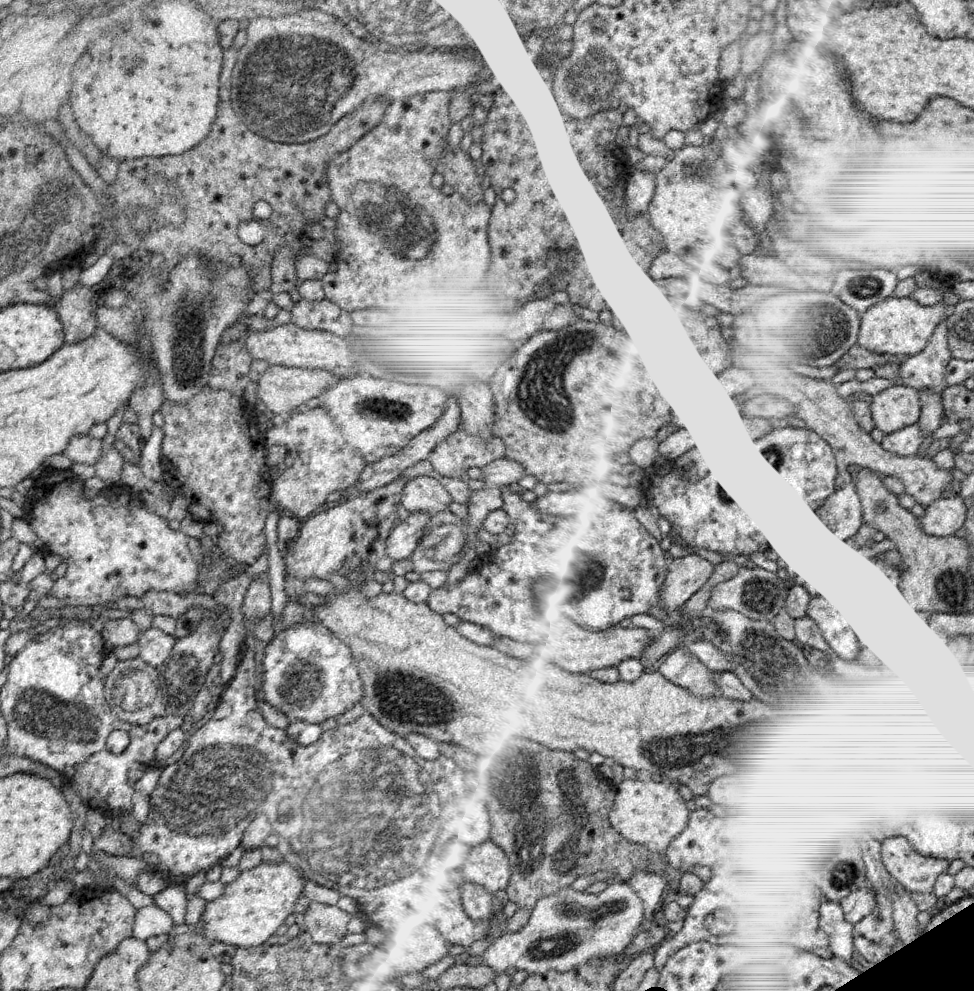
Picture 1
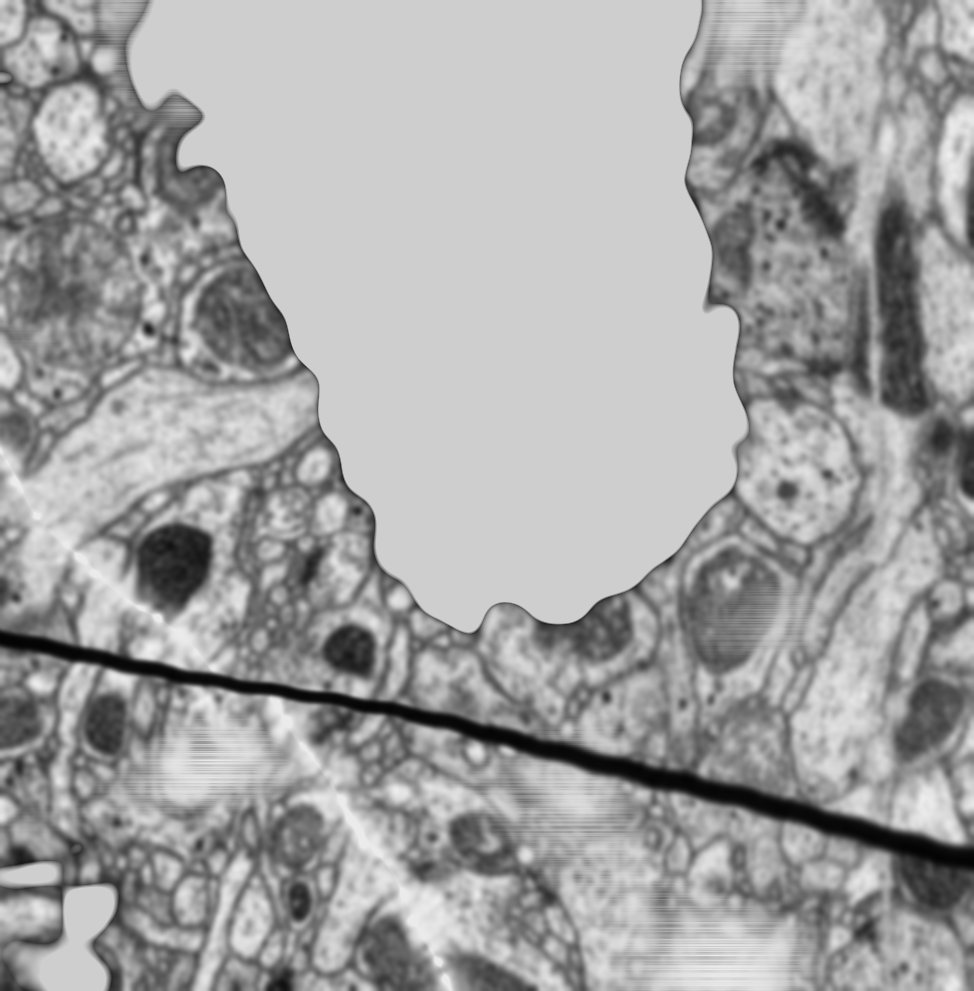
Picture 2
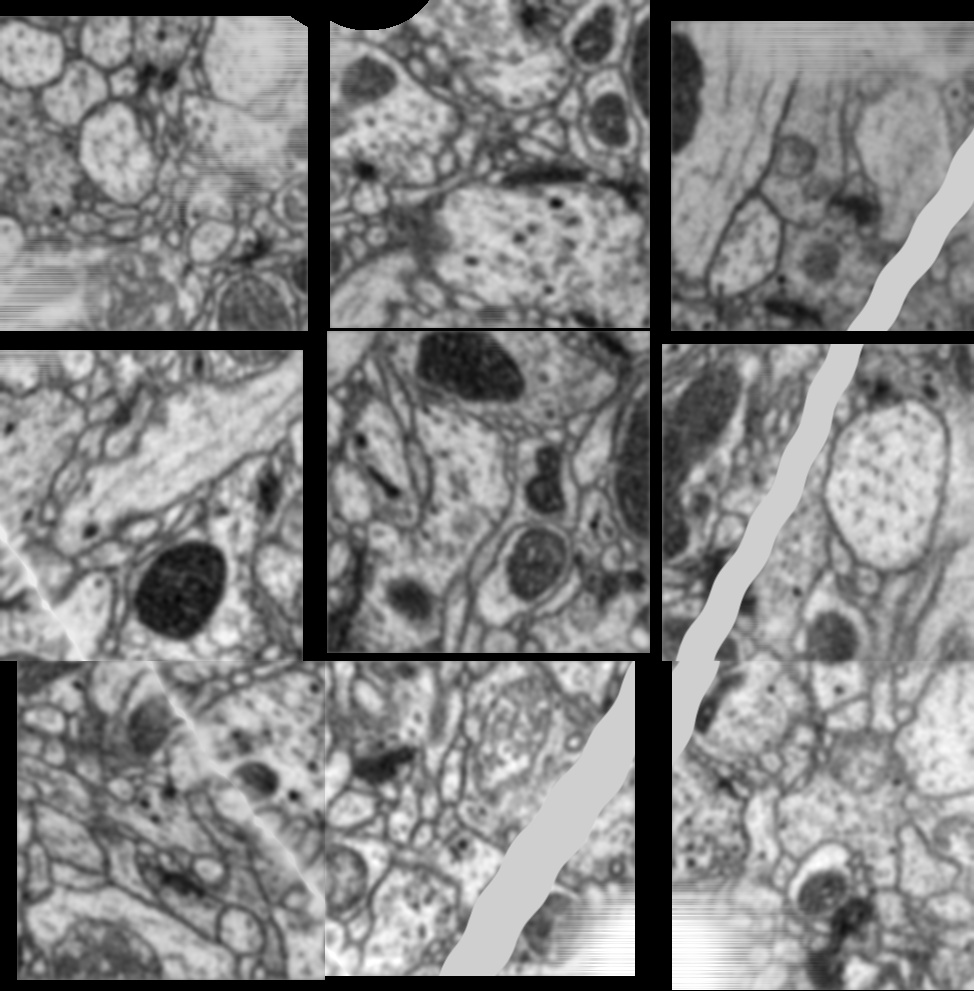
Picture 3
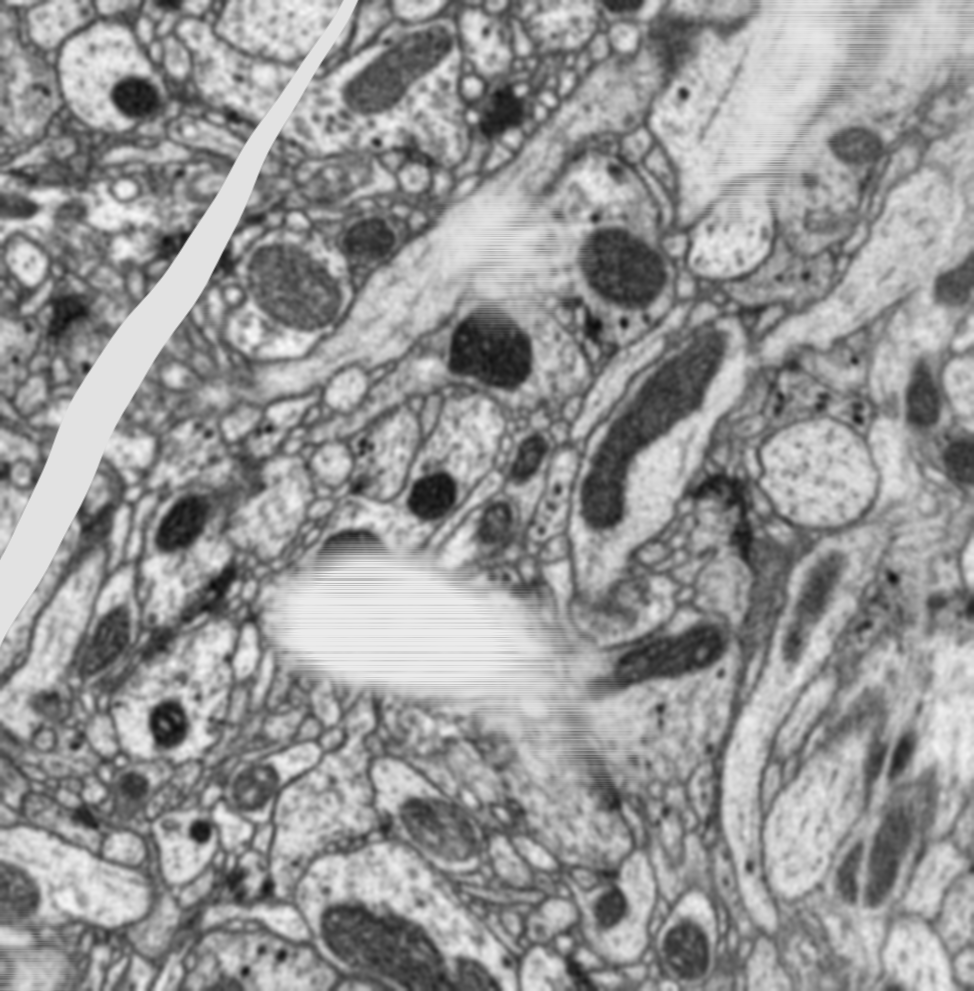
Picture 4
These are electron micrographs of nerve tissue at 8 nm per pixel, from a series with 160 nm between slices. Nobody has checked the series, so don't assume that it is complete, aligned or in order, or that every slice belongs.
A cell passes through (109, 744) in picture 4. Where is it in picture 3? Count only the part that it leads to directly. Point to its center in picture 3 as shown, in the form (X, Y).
(189, 768)

